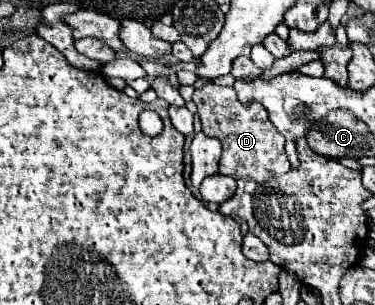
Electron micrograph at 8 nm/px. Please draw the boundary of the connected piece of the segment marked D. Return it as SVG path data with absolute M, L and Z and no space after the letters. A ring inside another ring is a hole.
M205 84L193 94L203 132L211 138L223 142L223 154L219 162L219 174L239 178L251 178L255 182L265 182L269 178L285 174L291 164L285 154L285 138L275 130L273 122L267 116L267 110L259 104L241 104L233 88L219 84Z

